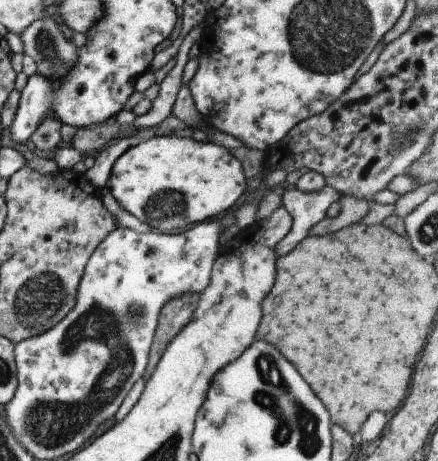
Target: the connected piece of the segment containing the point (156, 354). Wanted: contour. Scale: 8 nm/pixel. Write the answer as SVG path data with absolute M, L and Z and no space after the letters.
M189 293L172 298L162 306L148 353L148 361L142 374L145 381L151 376L170 340L173 340L175 335L179 334L179 331L192 319L191 315L199 299L200 293Z

